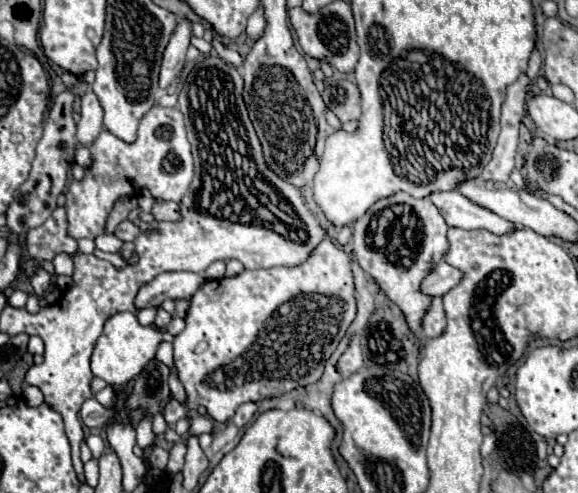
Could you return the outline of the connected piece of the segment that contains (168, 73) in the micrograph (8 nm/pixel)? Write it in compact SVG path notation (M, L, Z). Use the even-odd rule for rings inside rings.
M181 20L175 28L175 34L171 36L165 52L163 52L163 64L161 64L161 74L159 74L159 88L165 90L177 76L177 72L185 64L185 54L189 48L189 38L191 38L191 22Z

